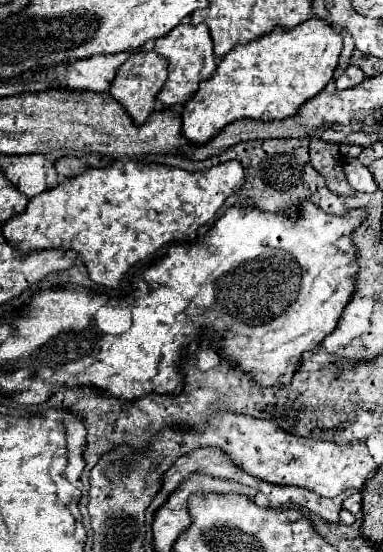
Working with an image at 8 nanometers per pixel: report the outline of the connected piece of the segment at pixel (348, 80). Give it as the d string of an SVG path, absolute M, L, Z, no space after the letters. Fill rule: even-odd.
M349 65L349 67L345 69L345 73L343 73L341 77L337 77L335 85L337 85L337 89L349 89L349 87L353 87L353 85L361 83L363 79L365 79L363 71L361 71L359 67L353 67L353 65Z

